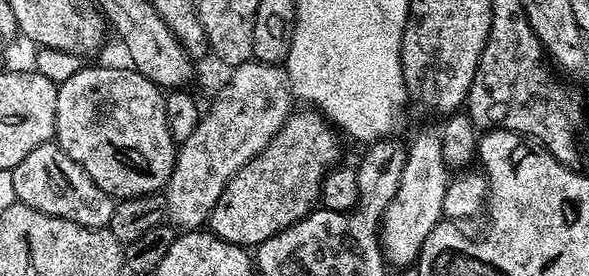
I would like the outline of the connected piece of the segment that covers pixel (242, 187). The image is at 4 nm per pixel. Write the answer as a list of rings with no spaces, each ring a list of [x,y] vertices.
[[[271,151],[265,157],[261,155],[261,159],[265,159],[261,163],[255,163],[255,158],[249,159],[229,179],[228,185],[221,192],[221,197],[206,222],[210,232],[216,237],[234,245],[258,247],[262,241],[285,231],[316,208],[319,192],[313,185],[317,179],[315,177],[317,169],[309,169],[313,165],[301,165],[301,163],[297,165],[293,163],[293,167],[289,167],[287,163],[283,165],[279,163],[277,165],[279,171],[275,173],[275,155],[273,157],[271,155],[273,155]]]

